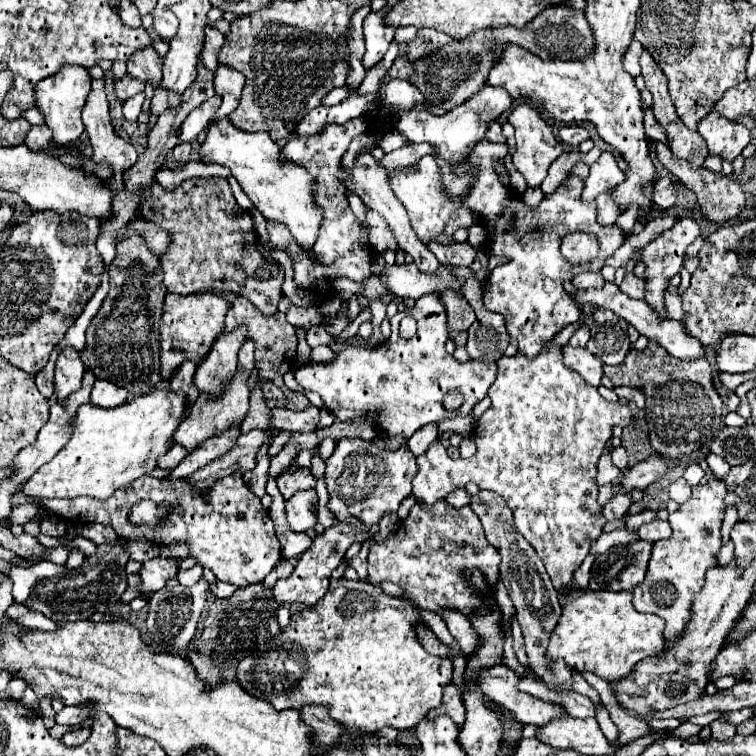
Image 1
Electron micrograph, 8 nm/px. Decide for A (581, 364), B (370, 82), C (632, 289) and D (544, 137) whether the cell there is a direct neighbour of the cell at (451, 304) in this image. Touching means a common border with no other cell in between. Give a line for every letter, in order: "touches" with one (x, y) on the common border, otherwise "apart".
A: apart
B: apart
C: apart
D: apart

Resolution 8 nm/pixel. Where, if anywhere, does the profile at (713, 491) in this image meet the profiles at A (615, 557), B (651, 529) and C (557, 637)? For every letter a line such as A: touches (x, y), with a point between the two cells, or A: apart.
A: touches (646, 569)
B: touches (671, 533)
C: touches (650, 613)

